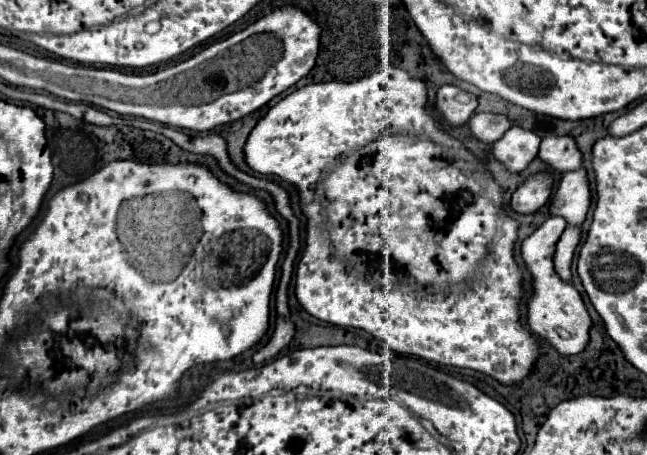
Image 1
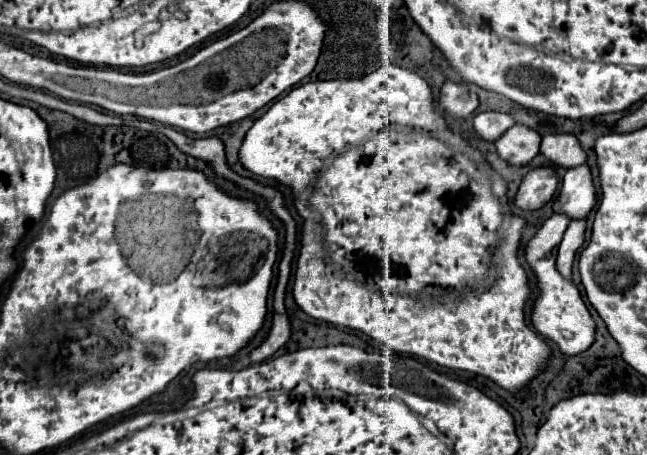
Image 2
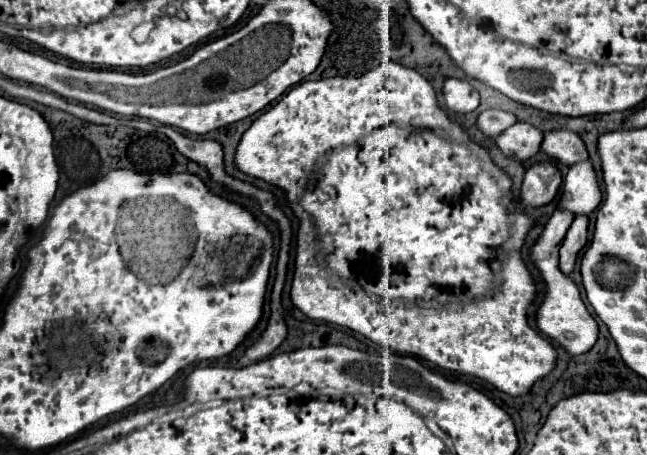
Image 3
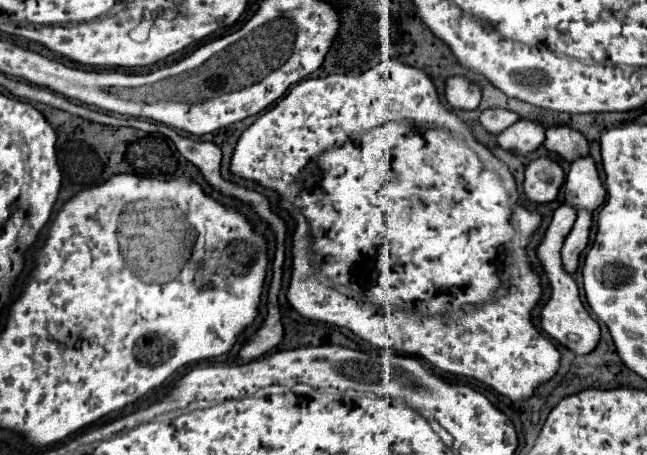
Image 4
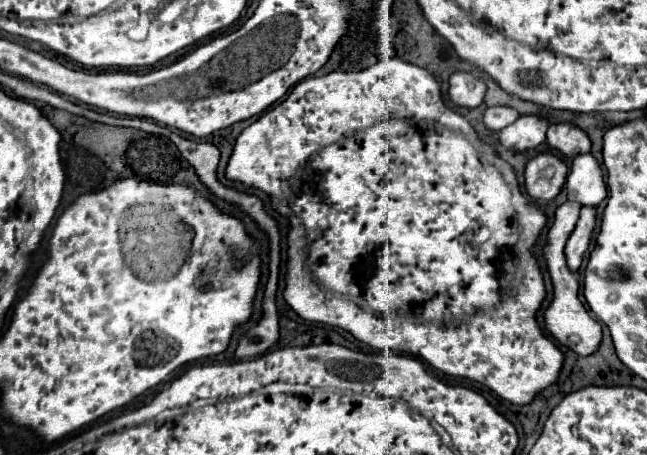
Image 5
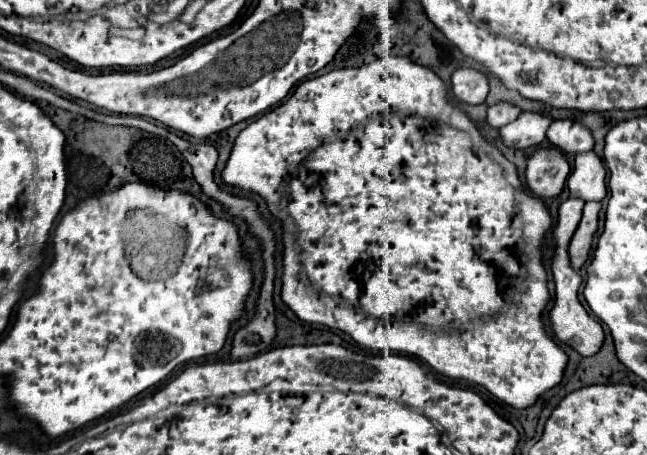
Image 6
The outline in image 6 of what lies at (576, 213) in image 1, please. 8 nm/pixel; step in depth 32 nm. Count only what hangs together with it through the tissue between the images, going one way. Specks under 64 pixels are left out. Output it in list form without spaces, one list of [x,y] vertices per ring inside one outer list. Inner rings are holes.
[[[580,152],[574,158],[574,168],[568,176],[570,196],[580,196],[586,202],[604,200],[606,196],[606,170],[600,156],[590,152]]]

